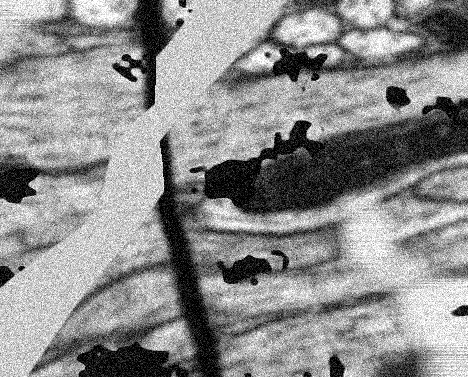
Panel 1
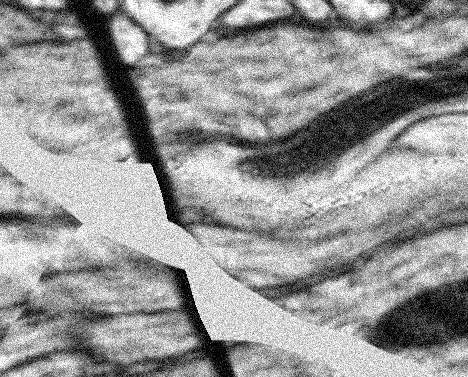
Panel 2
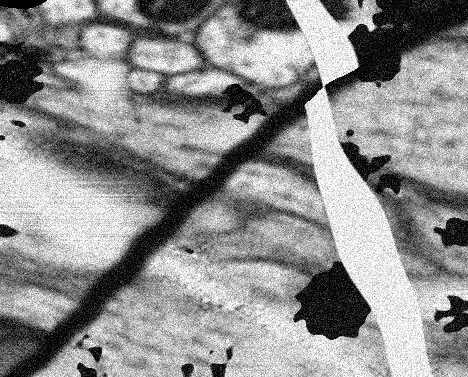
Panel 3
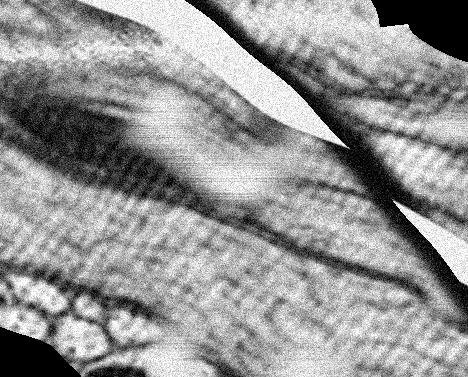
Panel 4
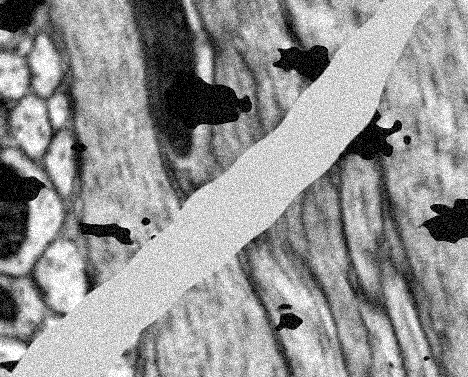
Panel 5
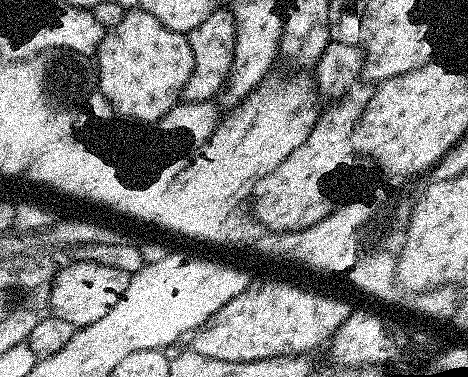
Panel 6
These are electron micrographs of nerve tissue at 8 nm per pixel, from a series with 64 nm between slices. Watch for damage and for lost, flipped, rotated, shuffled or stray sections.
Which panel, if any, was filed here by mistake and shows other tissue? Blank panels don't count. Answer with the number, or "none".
6

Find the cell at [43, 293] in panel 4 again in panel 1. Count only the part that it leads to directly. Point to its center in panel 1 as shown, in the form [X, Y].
[368, 45]

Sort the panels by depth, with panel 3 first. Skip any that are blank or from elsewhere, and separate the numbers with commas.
3, 2, 1, 5, 4

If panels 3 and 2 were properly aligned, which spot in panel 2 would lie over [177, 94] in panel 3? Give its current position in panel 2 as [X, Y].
[290, 21]

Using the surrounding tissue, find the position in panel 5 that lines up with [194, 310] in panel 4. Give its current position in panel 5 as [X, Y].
[99, 207]

